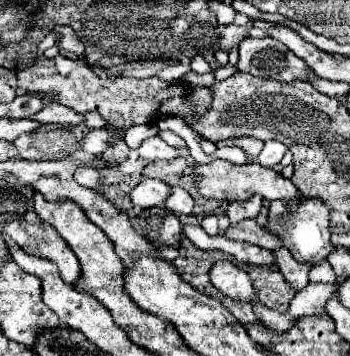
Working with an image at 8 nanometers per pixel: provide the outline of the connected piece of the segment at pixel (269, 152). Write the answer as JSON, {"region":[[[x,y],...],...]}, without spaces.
{"region":[[[268,140],[268,142],[264,142],[264,148],[262,148],[262,152],[258,154],[256,162],[258,162],[260,166],[272,168],[272,166],[280,164],[284,152],[286,152],[286,146],[284,146],[282,142],[278,142],[278,140]]]}

